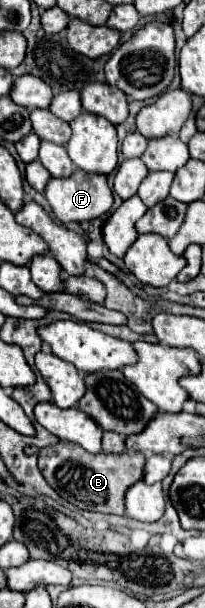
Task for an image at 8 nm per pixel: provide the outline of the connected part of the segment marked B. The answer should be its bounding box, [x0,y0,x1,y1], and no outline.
[38,441,144,515]

